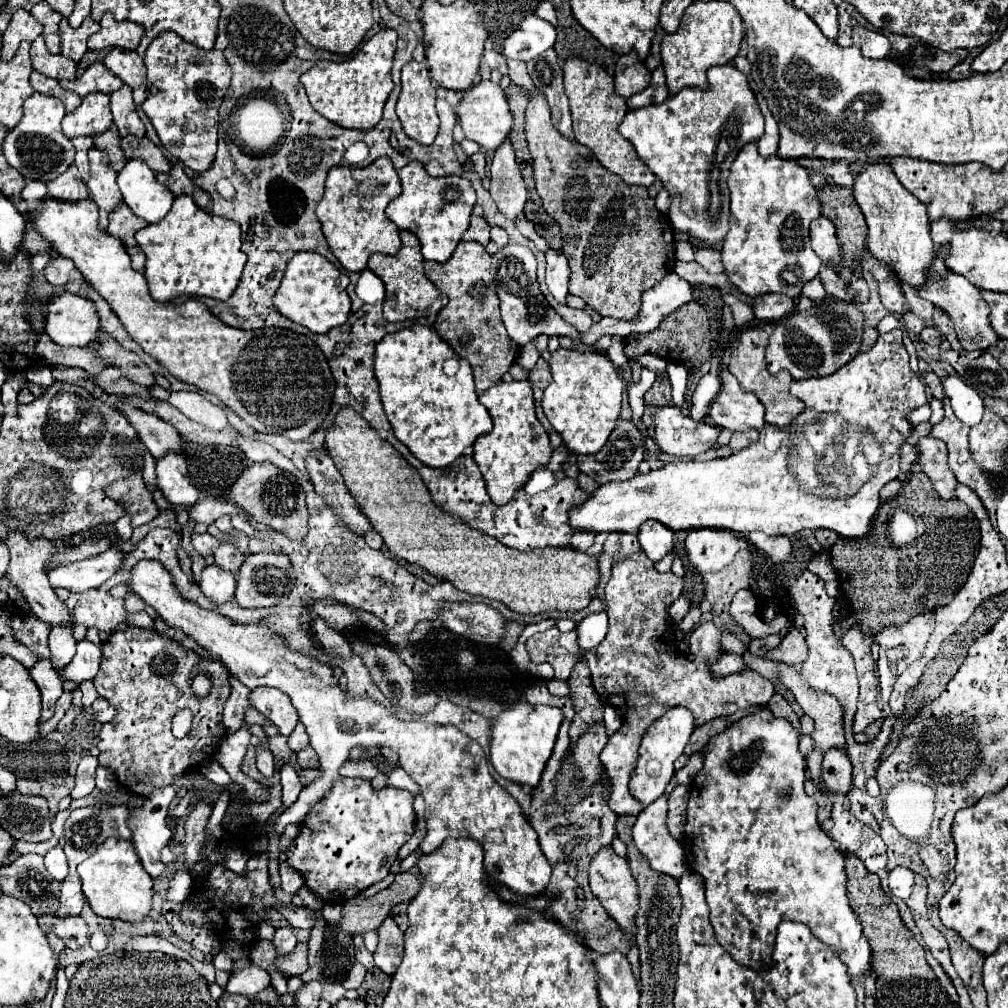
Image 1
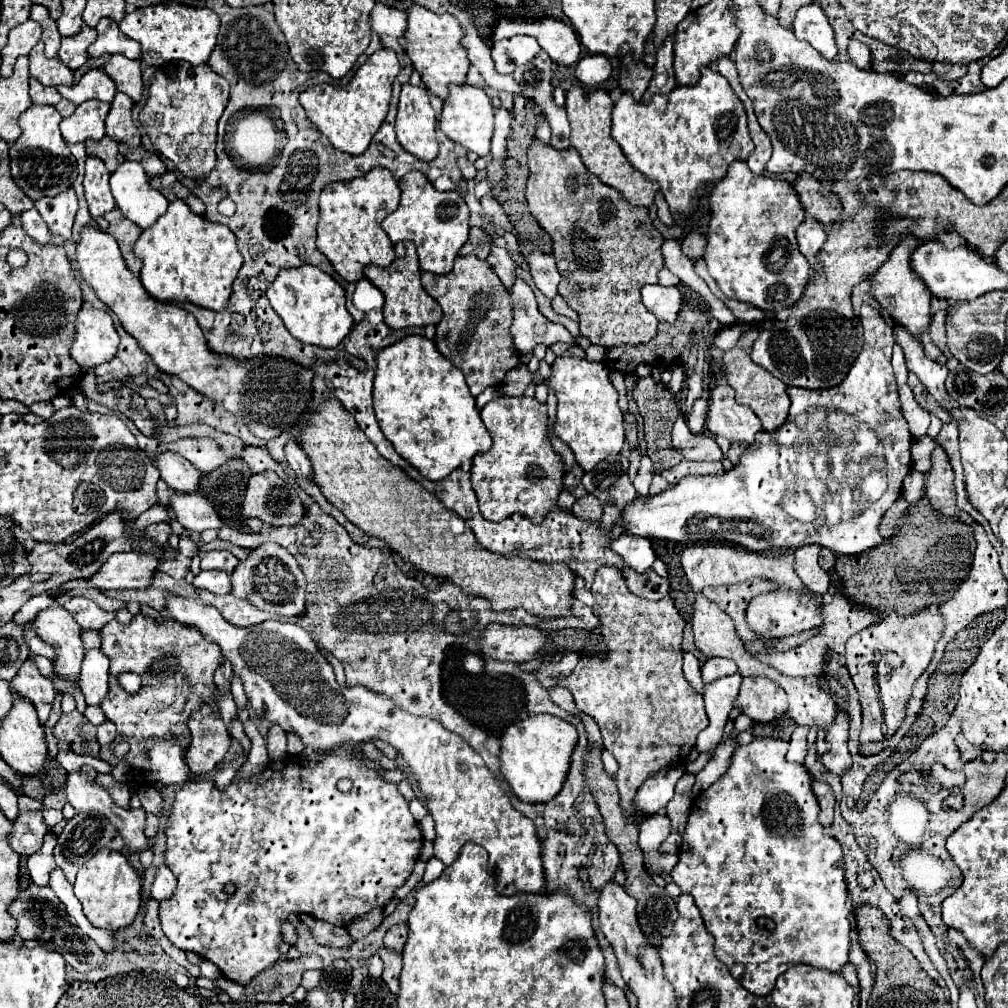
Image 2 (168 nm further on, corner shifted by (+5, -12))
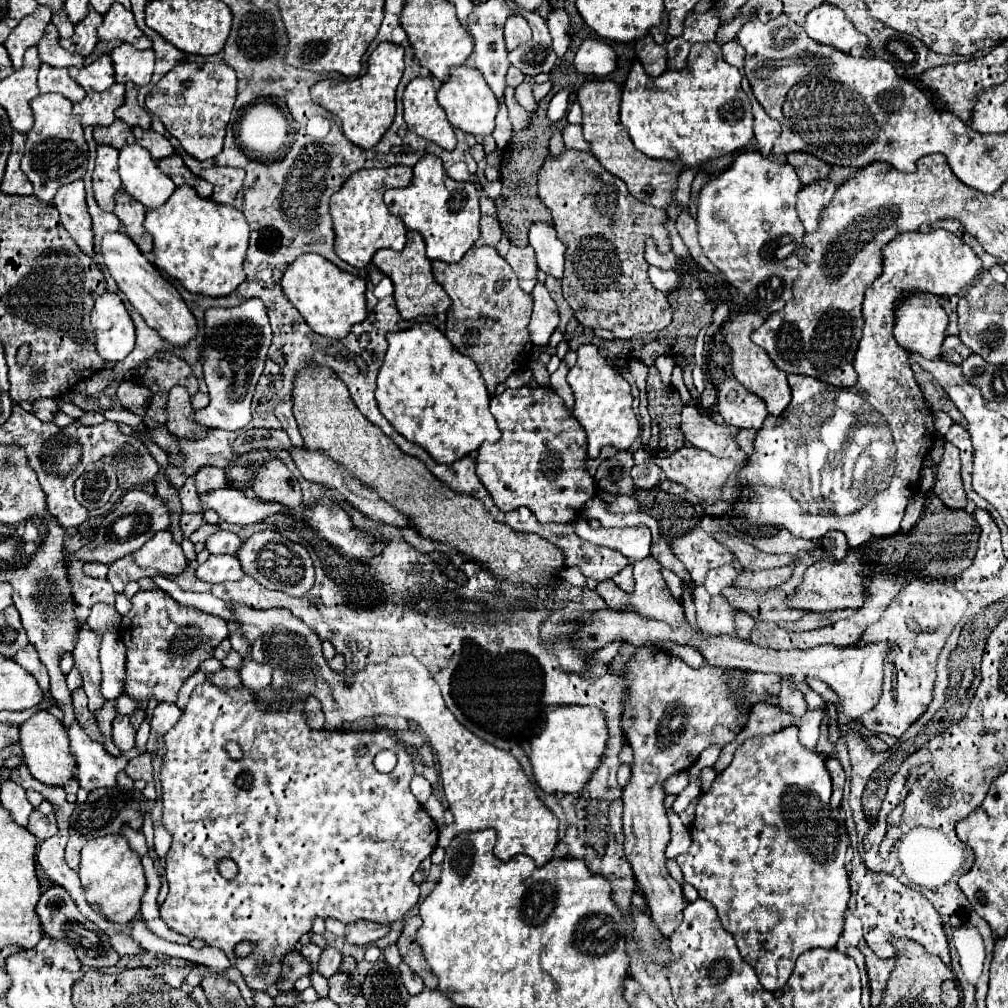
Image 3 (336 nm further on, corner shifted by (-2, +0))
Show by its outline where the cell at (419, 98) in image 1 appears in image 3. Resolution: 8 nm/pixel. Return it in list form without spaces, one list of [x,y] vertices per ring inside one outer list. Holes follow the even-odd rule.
[[[413,78],[403,94],[405,124],[417,136],[435,142],[445,150],[455,148],[453,126],[447,122],[443,108],[437,102],[437,90],[431,78]]]

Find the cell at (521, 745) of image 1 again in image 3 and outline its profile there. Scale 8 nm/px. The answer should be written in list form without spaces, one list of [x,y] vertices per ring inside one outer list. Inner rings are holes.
[[[559,706],[549,710],[549,718],[541,724],[537,736],[529,740],[529,762],[537,786],[543,792],[567,794],[579,792],[599,766],[607,742],[607,726],[603,712],[593,706]]]

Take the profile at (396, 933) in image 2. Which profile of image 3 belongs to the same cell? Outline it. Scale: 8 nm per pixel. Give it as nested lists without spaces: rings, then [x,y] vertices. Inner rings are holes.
[[[419,916],[407,918],[407,922],[405,922],[403,930],[401,930],[401,936],[399,936],[399,940],[397,940],[397,948],[399,948],[399,952],[401,952],[403,962],[407,962],[409,968],[411,968],[413,972],[417,972],[417,974],[425,980],[425,986],[435,988],[435,986],[437,986],[437,980],[435,980],[435,976],[429,972],[429,966],[425,964],[425,960],[423,960],[423,956],[421,956],[421,950],[419,950],[417,942],[415,942],[415,932],[417,932],[419,926],[421,926],[421,918],[419,918]]]

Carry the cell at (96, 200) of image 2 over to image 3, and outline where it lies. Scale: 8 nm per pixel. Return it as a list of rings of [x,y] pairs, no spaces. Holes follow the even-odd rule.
[[[97,146],[97,162],[93,170],[93,190],[95,200],[101,210],[113,212],[113,194],[121,188],[121,178],[117,174],[117,150],[111,146]]]

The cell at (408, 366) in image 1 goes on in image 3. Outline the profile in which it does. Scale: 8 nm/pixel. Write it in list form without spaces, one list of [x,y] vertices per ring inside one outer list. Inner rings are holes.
[[[425,322],[415,324],[409,330],[389,334],[387,342],[389,350],[377,376],[375,398],[379,402],[381,414],[399,434],[425,448],[439,464],[451,464],[453,460],[459,460],[469,452],[477,450],[483,442],[497,442],[501,438],[501,430],[497,428],[497,422],[489,412],[491,396],[485,388],[479,368],[469,356],[457,352],[443,332],[439,332],[433,324]]]

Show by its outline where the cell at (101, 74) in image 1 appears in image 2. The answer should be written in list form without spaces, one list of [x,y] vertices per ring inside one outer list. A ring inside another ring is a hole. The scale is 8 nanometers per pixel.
[[[96,68],[96,70],[90,70],[88,74],[84,74],[80,78],[80,82],[74,86],[58,86],[58,92],[64,98],[72,100],[74,104],[82,104],[92,98],[112,102],[114,94],[116,94],[116,86],[102,68]]]

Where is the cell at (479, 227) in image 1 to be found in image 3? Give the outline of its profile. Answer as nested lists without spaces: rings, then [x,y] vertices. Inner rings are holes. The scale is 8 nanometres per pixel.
[[[481,216],[481,236],[477,238],[475,246],[497,246],[503,232],[495,216]]]

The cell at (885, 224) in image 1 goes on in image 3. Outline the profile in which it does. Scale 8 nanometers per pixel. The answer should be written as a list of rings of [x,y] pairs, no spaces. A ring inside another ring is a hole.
[[[907,292],[903,300],[895,306],[895,340],[899,346],[903,346],[907,352],[919,352],[921,356],[933,360],[941,354],[941,344],[945,340],[947,330],[947,314],[943,306],[939,304],[939,296],[927,294],[927,292]]]

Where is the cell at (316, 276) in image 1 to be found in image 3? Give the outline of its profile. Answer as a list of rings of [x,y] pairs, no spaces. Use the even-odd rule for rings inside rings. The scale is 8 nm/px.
[[[305,254],[287,266],[281,278],[283,294],[291,304],[299,310],[305,322],[313,328],[313,332],[327,338],[345,338],[353,324],[363,322],[367,318],[365,306],[365,280],[351,272],[343,272],[329,260],[319,254]]]

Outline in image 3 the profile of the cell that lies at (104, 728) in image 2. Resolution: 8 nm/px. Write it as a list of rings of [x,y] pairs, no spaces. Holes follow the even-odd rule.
[[[115,716],[111,738],[113,738],[115,746],[117,746],[121,752],[127,752],[127,750],[133,748],[133,744],[135,744],[135,730],[131,728],[129,716]]]

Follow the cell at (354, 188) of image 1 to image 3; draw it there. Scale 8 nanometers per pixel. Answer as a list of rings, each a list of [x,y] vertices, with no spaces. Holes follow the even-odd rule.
[[[395,164],[389,168],[363,168],[359,172],[353,172],[347,182],[341,186],[337,194],[331,198],[331,218],[333,218],[333,230],[335,230],[335,252],[345,260],[347,264],[355,268],[365,268],[373,254],[381,248],[391,250],[403,250],[405,246],[405,226],[399,218],[395,218],[385,202],[383,194],[391,188],[403,188],[409,186],[413,178],[413,170],[403,164]]]

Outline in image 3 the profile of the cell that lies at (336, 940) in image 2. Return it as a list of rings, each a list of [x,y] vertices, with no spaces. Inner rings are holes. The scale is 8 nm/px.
[[[351,922],[345,926],[345,942],[349,944],[359,944],[359,946],[365,946],[365,944],[373,944],[375,940],[383,938],[385,934],[389,932],[389,926],[387,924],[377,924],[377,922]]]

